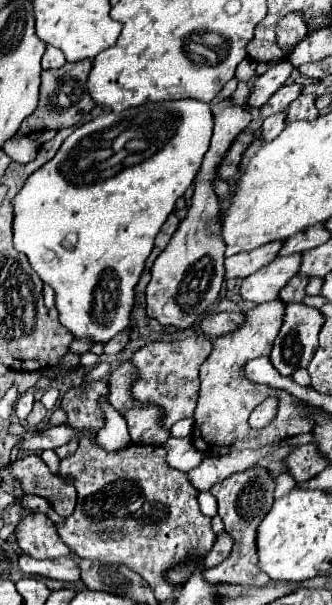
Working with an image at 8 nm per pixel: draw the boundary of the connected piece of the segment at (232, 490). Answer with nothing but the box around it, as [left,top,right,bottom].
[203,468,275,586]

